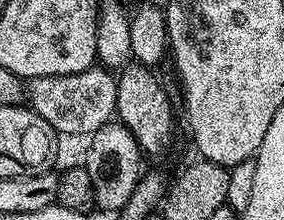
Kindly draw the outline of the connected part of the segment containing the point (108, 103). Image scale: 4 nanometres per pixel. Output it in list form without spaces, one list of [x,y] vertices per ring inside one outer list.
[[[97,64],[91,66],[86,72],[74,72],[70,76],[42,76],[30,78],[26,82],[26,102],[31,109],[36,111],[50,128],[56,130],[57,135],[84,134],[90,136],[98,128],[102,128],[107,122],[113,121],[116,112],[116,78],[113,71],[105,70]]]

